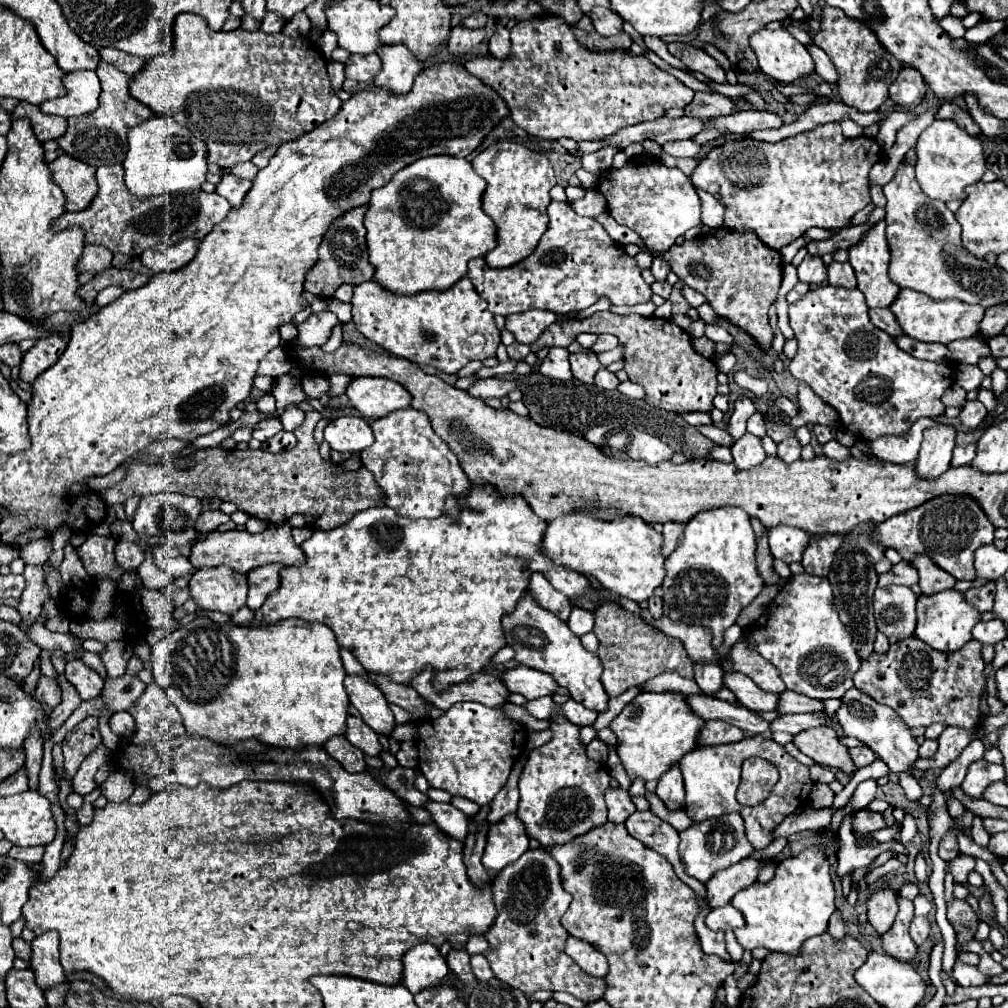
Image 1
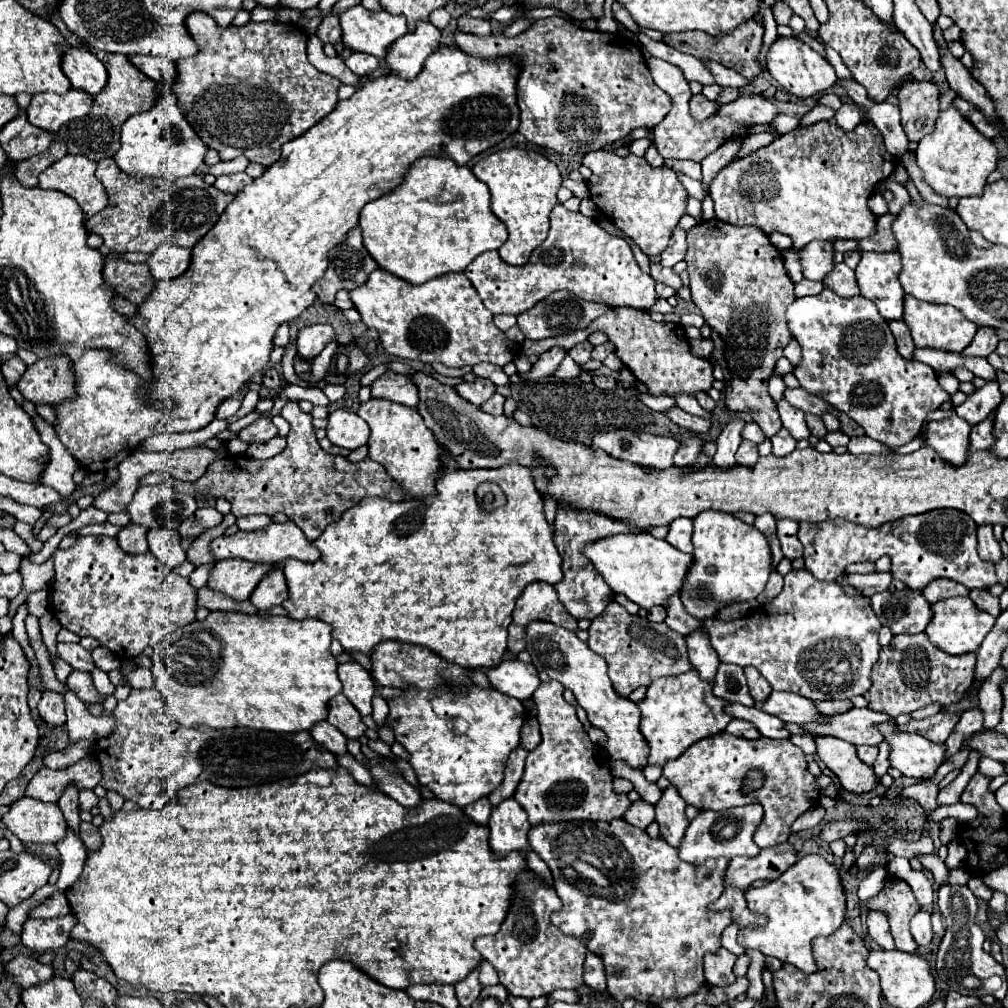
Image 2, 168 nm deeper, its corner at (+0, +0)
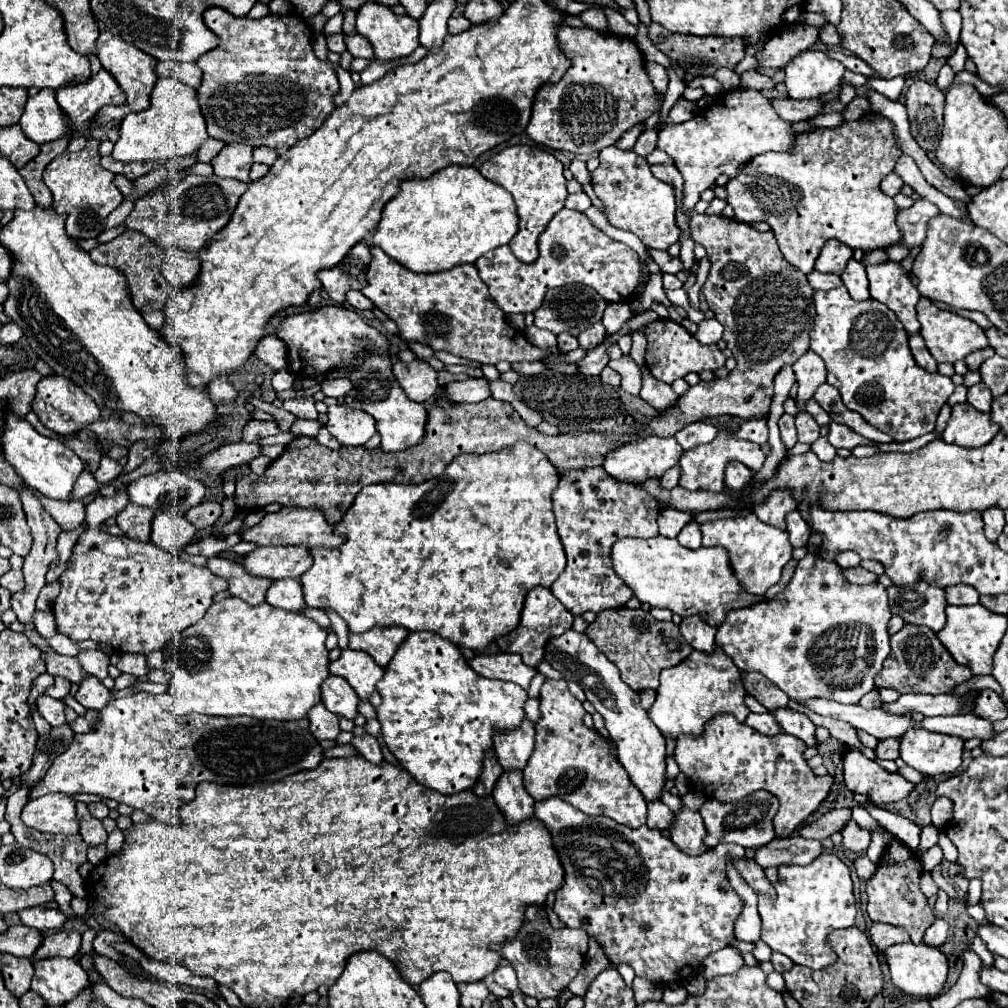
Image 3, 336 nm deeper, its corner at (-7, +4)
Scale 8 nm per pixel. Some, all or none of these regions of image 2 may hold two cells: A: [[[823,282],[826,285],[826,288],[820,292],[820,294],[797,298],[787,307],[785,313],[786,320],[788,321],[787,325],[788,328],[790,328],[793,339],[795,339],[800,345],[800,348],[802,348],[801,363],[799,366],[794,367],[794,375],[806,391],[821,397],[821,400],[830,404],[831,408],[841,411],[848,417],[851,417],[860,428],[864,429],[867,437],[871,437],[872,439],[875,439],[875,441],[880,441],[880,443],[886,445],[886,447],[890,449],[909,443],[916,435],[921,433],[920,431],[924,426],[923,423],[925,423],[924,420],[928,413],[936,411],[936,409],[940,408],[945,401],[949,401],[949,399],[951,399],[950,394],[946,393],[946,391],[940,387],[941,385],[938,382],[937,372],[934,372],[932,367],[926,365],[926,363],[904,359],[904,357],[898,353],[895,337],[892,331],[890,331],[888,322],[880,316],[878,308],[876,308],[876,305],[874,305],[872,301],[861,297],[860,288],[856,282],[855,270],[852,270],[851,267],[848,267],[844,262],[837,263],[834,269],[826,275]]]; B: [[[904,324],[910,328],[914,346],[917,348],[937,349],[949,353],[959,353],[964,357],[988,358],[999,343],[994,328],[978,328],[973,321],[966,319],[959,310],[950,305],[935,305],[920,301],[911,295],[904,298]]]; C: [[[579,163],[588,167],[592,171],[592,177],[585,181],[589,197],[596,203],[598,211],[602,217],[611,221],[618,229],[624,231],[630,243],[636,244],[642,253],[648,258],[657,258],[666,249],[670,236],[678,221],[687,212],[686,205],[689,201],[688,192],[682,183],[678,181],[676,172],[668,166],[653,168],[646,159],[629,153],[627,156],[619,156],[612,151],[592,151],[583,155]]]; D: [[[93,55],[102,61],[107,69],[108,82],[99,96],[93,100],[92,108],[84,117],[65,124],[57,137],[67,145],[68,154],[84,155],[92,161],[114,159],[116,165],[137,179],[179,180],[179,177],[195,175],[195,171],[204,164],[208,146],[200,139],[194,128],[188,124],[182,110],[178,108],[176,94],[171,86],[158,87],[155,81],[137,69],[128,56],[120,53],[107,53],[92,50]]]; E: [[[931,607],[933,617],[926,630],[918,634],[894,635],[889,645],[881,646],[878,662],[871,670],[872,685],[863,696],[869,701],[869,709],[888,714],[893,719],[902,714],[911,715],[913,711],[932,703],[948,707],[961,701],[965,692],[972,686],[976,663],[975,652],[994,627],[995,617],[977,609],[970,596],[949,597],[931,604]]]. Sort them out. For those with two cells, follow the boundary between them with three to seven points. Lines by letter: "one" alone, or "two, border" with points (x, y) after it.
A: two, border (826, 288), (831, 288), (840, 296), (860, 295)
B: two, border (979, 328), (971, 341), (961, 353)
C: one
D: two, border (159, 89), (155, 101), (148, 110), (133, 113), (121, 125), (119, 147), (110, 157)
E: two, border (923, 631), (934, 645), (949, 654), (974, 653)

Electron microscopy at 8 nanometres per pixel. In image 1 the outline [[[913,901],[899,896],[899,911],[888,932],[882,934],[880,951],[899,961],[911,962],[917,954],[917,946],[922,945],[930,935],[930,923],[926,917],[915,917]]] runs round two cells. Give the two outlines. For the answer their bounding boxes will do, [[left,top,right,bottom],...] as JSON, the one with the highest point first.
[[879,896,917,962],[909,917,930,946]]

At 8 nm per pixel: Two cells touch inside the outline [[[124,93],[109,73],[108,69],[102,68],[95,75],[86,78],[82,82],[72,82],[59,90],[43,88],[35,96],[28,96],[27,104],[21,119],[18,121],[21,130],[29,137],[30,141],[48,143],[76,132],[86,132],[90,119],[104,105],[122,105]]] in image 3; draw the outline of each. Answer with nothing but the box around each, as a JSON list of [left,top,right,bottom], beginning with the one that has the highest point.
[[56,68,124,135],[18,88,72,146]]

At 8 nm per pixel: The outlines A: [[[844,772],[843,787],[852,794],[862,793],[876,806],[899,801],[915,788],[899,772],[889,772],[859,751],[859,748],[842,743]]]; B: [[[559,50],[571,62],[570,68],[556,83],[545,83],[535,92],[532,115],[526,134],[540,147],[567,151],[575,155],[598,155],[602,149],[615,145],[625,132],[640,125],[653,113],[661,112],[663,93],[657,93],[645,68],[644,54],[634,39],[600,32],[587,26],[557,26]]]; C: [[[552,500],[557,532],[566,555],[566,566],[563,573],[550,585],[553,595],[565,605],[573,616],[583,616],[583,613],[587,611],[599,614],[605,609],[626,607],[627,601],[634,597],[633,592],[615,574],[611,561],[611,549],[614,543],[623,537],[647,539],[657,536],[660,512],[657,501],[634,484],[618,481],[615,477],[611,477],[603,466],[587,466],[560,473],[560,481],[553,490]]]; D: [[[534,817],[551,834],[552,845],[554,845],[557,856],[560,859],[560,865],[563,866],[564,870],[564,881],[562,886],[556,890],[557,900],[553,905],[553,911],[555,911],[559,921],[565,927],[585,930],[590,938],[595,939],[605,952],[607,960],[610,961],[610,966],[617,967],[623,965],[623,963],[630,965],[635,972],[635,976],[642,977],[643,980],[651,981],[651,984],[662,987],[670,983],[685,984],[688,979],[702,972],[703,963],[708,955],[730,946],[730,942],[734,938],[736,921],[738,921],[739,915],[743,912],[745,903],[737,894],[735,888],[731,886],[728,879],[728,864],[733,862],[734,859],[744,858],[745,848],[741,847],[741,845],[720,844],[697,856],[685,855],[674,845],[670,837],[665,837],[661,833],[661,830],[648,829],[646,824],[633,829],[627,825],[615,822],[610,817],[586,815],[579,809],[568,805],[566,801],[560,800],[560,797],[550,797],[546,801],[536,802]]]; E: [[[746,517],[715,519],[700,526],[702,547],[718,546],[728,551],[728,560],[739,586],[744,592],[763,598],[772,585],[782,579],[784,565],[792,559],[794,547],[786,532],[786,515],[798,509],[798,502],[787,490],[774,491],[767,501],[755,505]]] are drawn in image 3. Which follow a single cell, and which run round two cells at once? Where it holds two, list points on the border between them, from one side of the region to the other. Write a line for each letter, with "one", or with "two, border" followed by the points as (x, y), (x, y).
A: one
B: one
C: one
D: one
E: two, border (751, 513), (763, 522), (785, 530)

